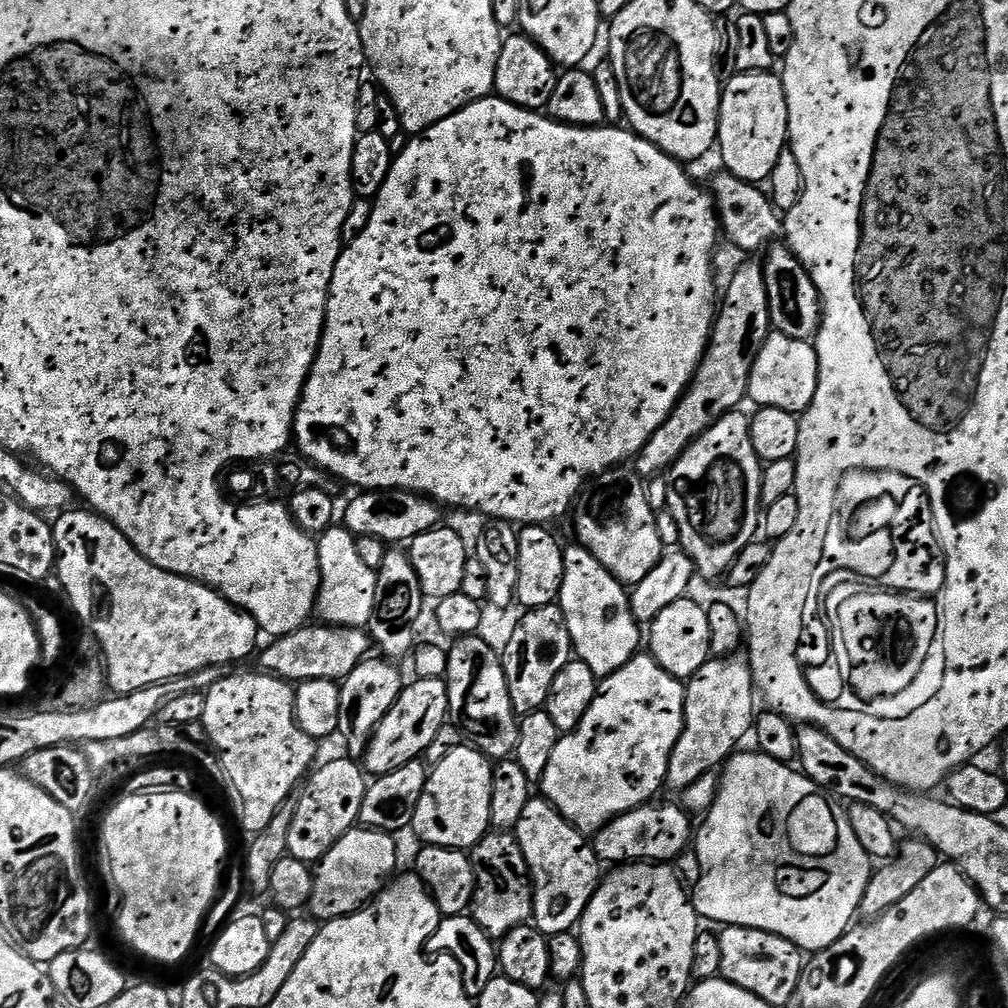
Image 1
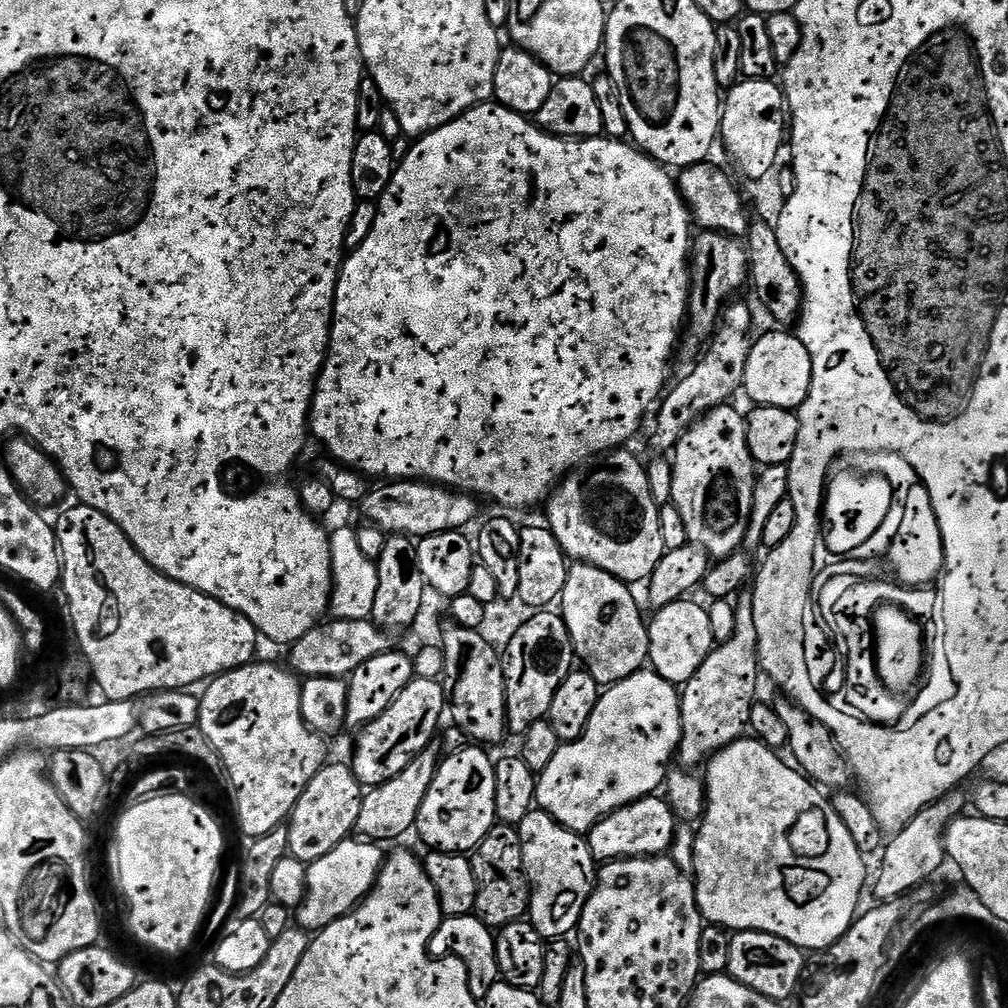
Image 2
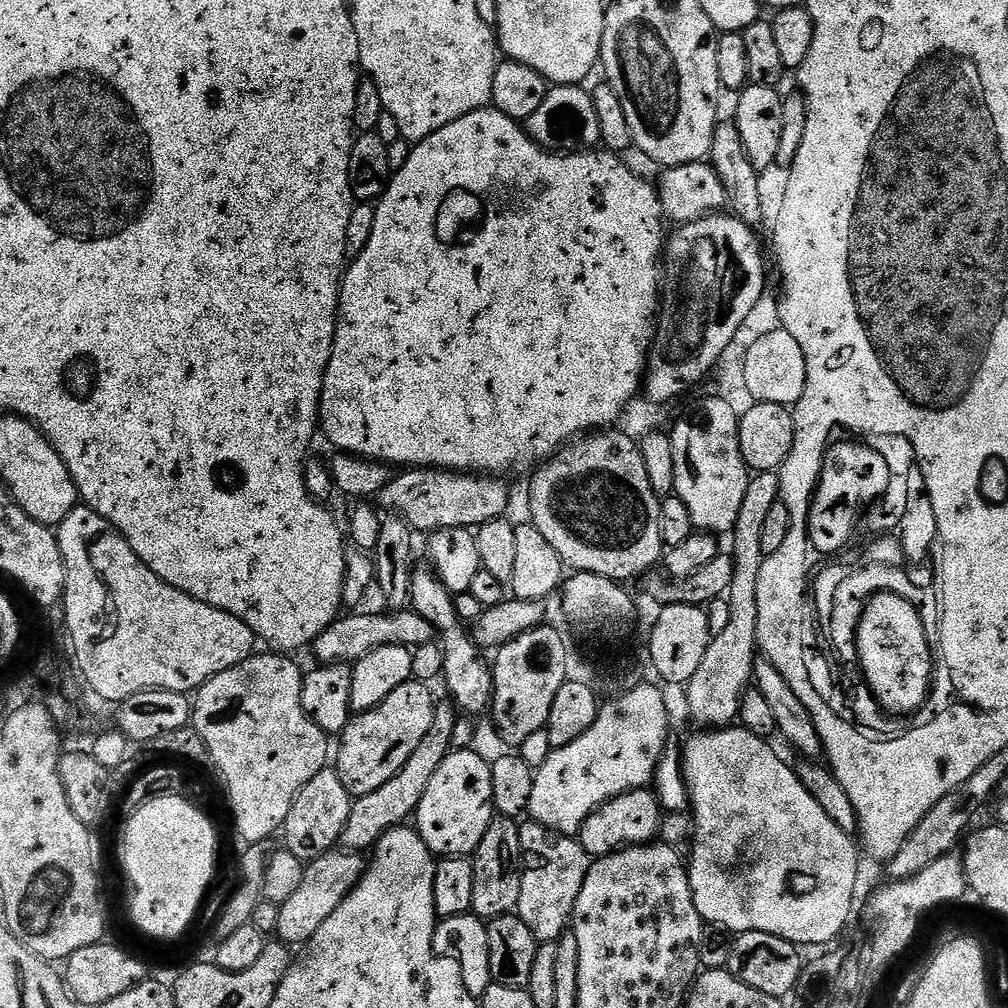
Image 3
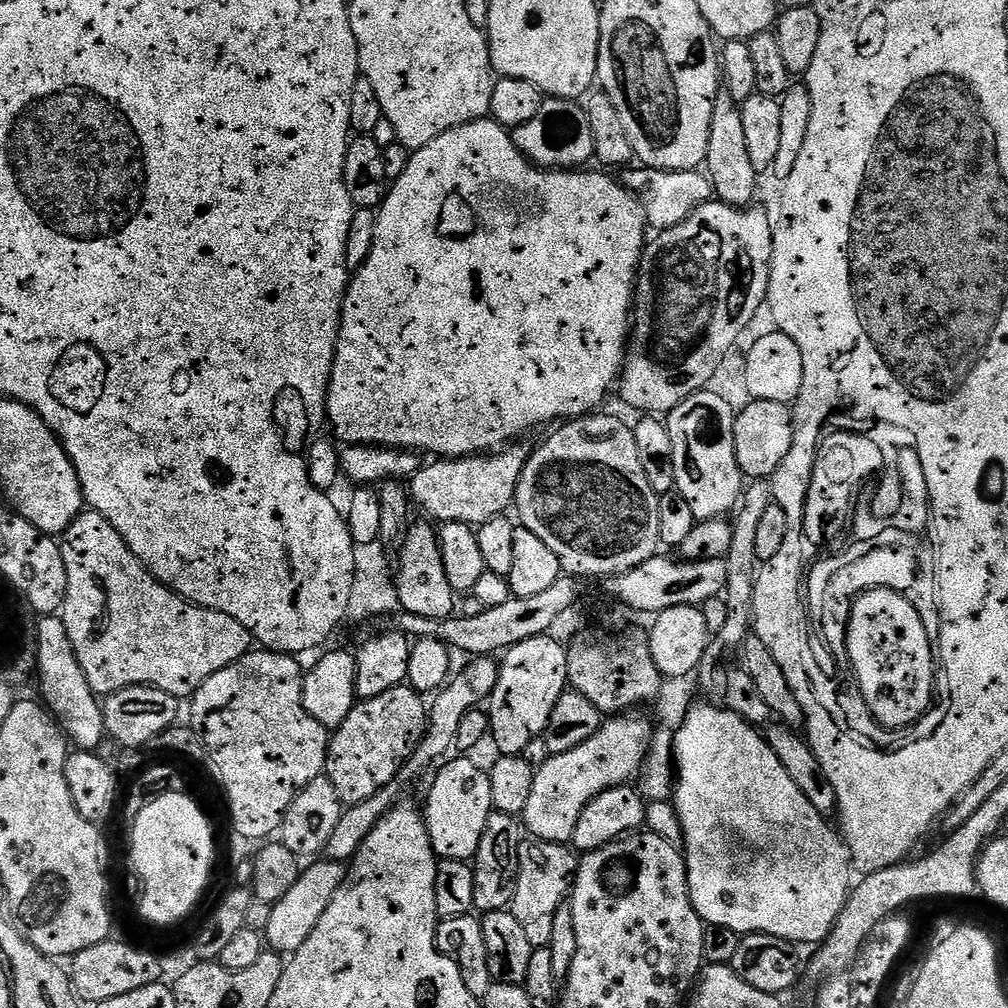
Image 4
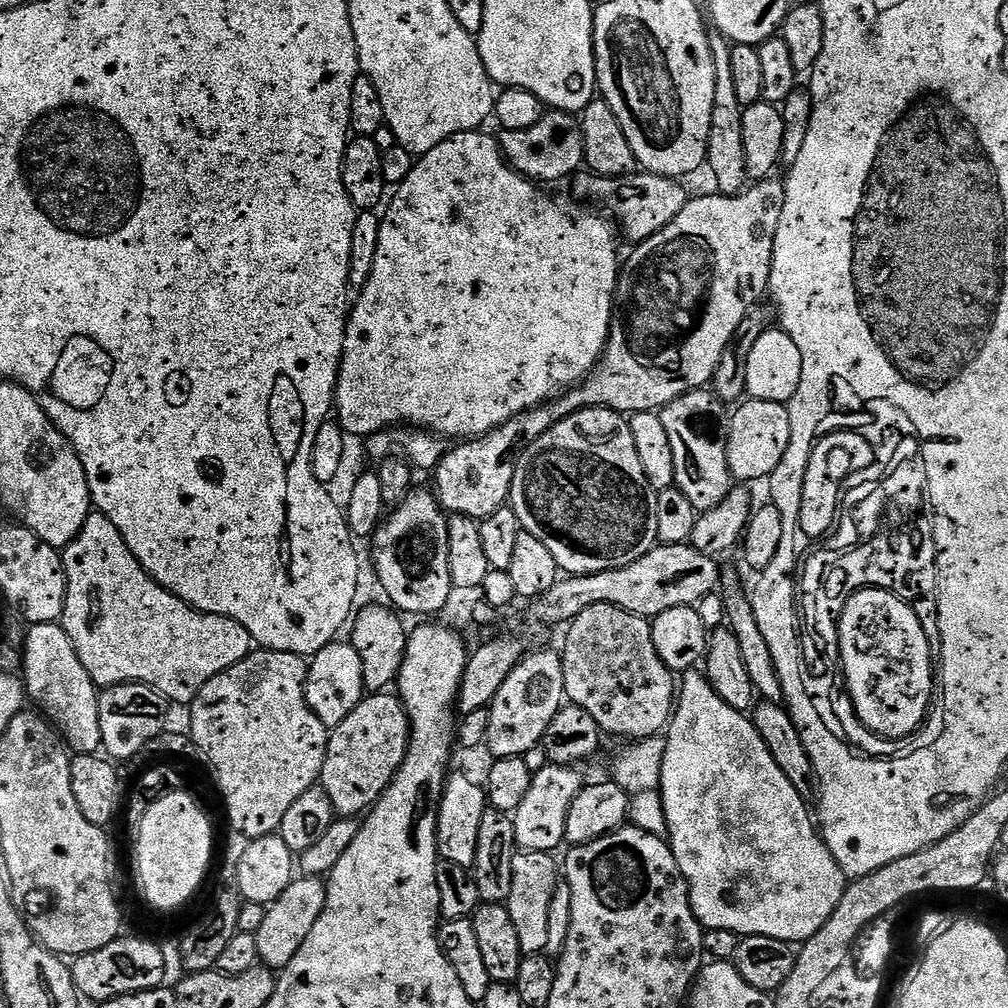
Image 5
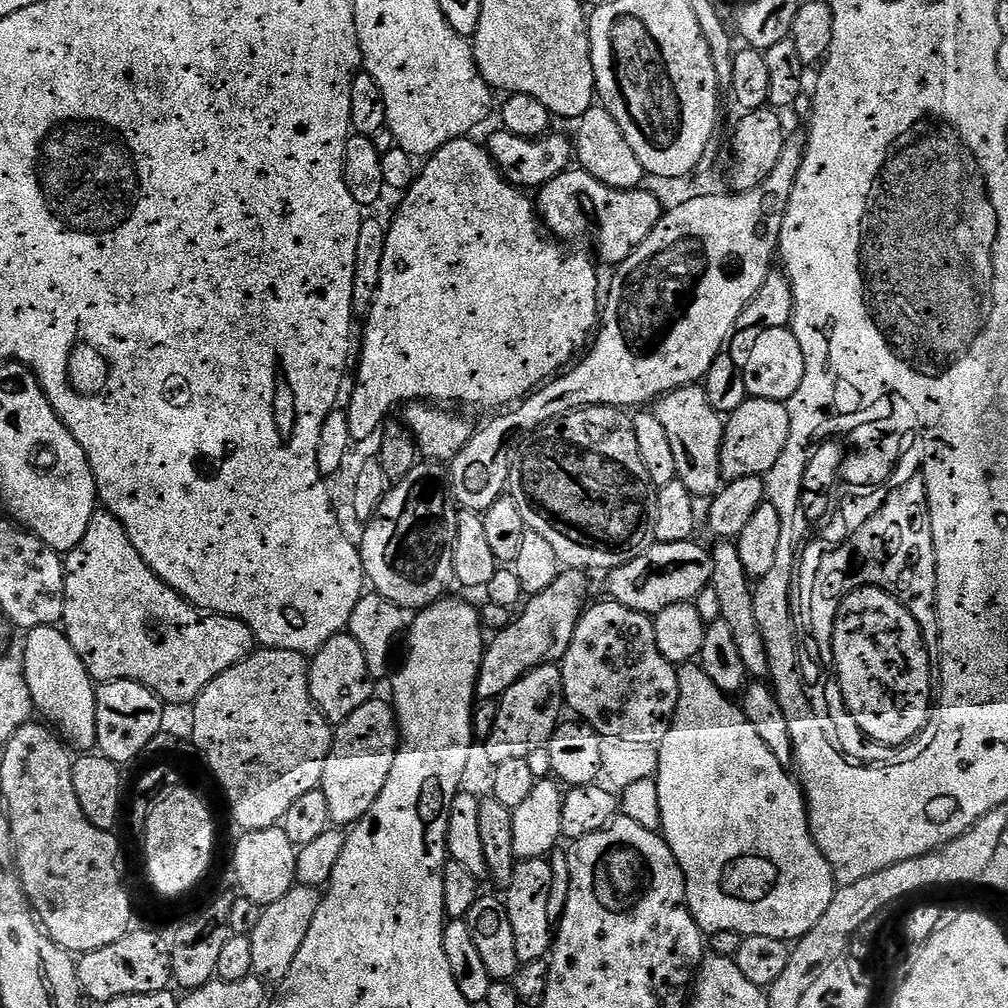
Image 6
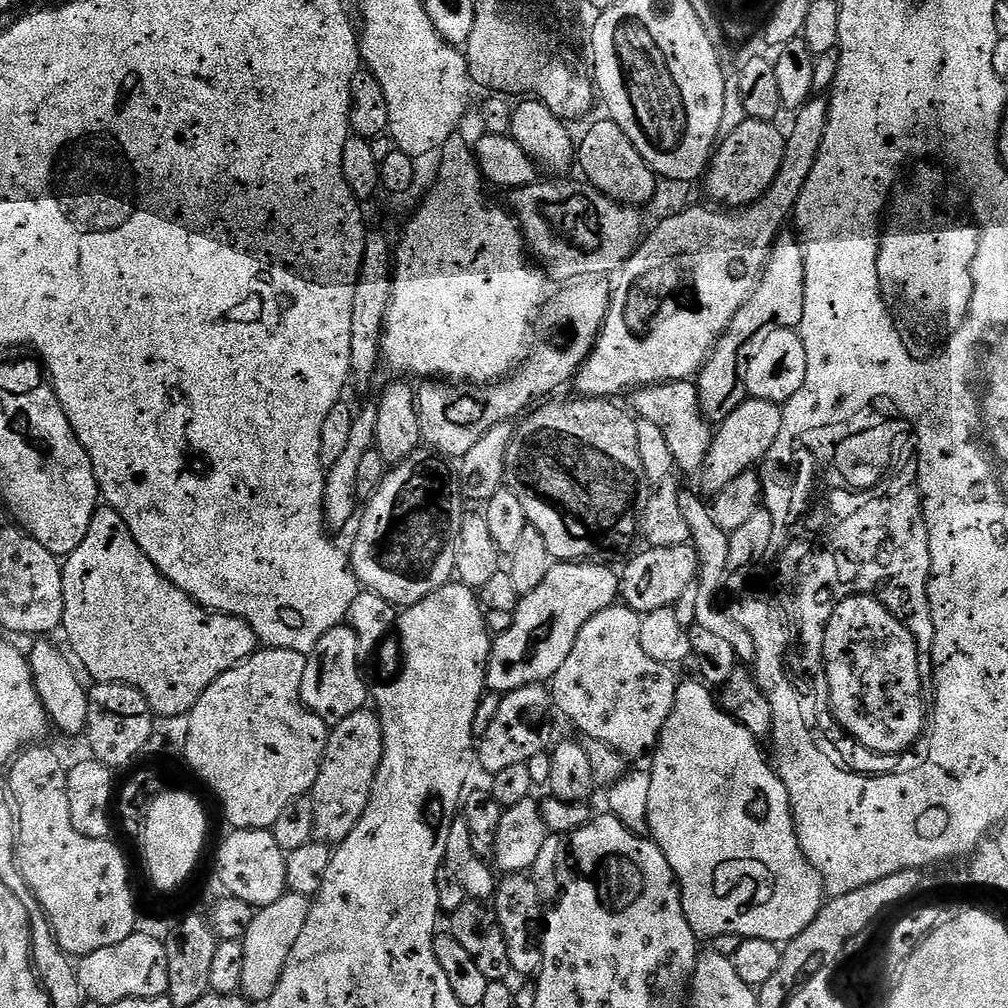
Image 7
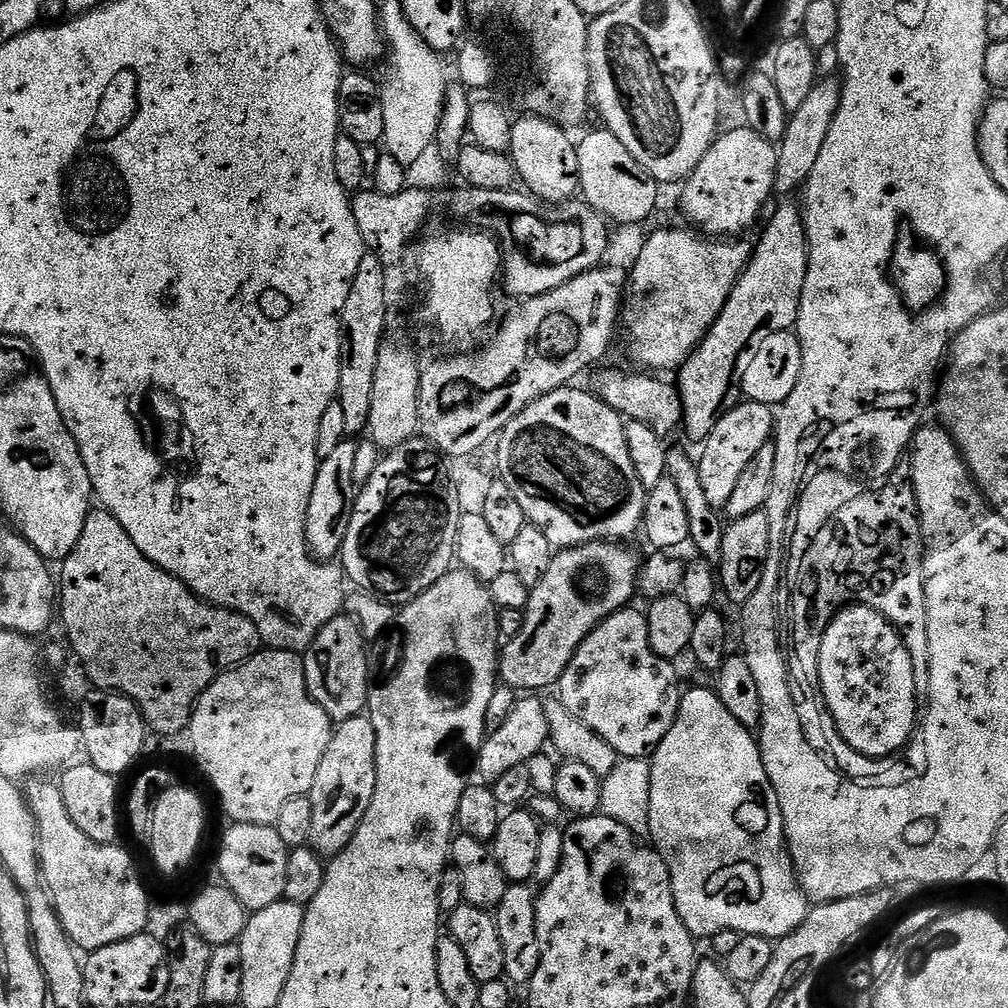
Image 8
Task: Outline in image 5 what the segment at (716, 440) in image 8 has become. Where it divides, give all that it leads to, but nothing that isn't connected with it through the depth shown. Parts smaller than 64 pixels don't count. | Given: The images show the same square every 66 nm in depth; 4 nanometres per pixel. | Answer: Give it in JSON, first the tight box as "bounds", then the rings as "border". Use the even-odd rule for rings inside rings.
{"bounds":[726,398,790,482],"border":[[[748,398],[740,406],[737,412],[731,413],[728,421],[726,458],[730,474],[736,482],[767,481],[778,462],[782,462],[782,454],[786,454],[790,446],[790,414],[787,407],[778,402],[762,402]]]}

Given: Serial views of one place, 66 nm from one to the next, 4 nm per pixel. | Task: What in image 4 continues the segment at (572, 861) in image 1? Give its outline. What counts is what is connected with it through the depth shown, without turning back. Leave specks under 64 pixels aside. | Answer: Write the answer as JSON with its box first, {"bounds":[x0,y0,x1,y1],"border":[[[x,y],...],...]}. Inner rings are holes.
{"bounds":[510,838,578,949],"border":[[[535,838],[521,839],[518,858],[520,873],[510,910],[526,930],[526,938],[530,938],[533,949],[547,948],[553,933],[554,916],[566,904],[574,887],[578,860],[571,847]]]}

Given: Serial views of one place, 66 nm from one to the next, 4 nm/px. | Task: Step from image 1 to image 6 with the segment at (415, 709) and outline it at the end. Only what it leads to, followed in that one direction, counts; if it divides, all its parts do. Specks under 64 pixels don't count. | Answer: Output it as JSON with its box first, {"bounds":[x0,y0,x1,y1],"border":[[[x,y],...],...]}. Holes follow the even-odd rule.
{"bounds":[319,698,400,826],"border":[[[373,698],[367,700],[350,718],[335,725],[332,749],[326,758],[326,766],[322,770],[319,791],[326,794],[326,807],[330,810],[329,821],[336,826],[354,826],[374,806],[378,794],[382,794],[382,786],[386,786],[386,778],[390,775],[390,766],[394,766],[394,754],[400,745],[400,730],[396,726],[396,710],[387,699]]]}

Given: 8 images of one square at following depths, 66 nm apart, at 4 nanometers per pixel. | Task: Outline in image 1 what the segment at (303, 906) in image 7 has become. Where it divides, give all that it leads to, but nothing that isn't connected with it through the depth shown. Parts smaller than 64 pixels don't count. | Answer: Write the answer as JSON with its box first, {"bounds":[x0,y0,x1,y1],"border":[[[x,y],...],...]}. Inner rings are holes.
{"bounds":[310,826,400,922],"border":[[[363,826],[352,828],[342,838],[338,838],[338,842],[334,842],[330,851],[315,865],[314,894],[310,905],[311,915],[317,921],[327,922],[354,914],[364,905],[371,904],[397,875],[396,859],[399,858],[400,852],[396,849],[396,840],[397,837],[391,832],[379,832]]]}

